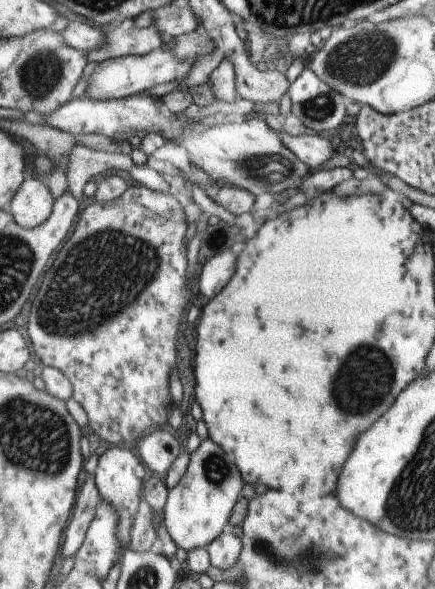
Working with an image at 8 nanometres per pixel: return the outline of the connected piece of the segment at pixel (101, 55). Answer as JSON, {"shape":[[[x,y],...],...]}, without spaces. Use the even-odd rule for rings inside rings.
{"shape":[[[128,18],[120,28],[106,34],[106,42],[88,52],[90,62],[104,62],[120,56],[148,55],[154,50],[164,49],[167,41],[156,26],[147,24],[145,28],[133,26],[136,18]]]}

